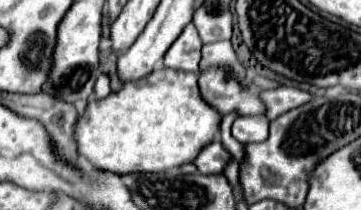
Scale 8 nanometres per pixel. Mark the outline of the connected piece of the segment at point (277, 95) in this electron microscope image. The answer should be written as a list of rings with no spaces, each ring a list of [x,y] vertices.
[[[278,87],[278,89],[268,89],[262,91],[262,101],[266,103],[266,117],[278,119],[280,115],[284,115],[286,111],[292,111],[304,103],[308,103],[314,95],[308,91],[302,91],[298,87]]]

